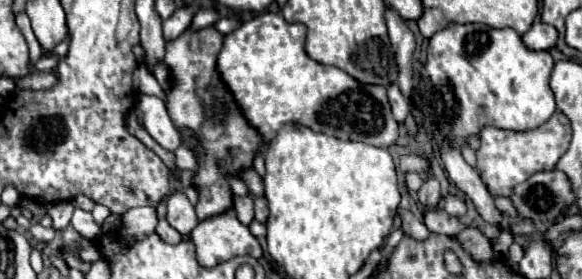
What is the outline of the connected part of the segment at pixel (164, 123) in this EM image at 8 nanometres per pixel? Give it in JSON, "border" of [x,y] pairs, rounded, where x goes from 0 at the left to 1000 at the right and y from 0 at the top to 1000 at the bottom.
{"border":[[[239,341],[235,376],[246,398],[246,455],[253,462],[253,477],[280,534],[304,534],[311,520],[311,484],[301,462],[297,434],[290,427],[287,391],[284,391],[284,369],[273,348]]]}

